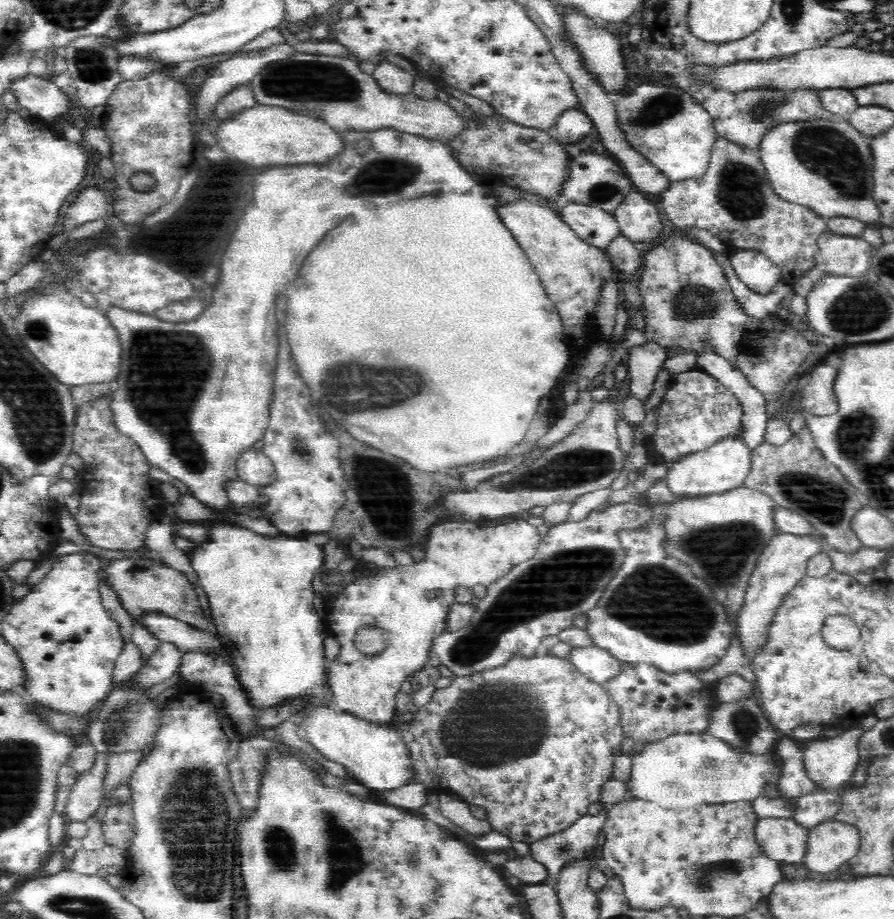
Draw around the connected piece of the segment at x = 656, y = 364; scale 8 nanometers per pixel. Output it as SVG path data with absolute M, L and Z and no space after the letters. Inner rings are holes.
M646 342L641 347L633 347L628 360L630 375L630 394L643 406L646 406L654 392L656 374L668 358L682 350L675 344L658 344Z

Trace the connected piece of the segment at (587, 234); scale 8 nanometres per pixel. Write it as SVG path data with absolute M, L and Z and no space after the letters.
M568 203L559 208L561 219L572 227L572 230L584 242L592 246L605 249L617 236L620 236L618 221L612 213L606 212L598 207L588 206L580 203Z

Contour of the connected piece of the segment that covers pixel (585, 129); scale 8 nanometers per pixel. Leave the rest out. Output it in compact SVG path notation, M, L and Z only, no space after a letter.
M572 110L559 116L551 132L565 147L568 144L578 144L580 140L584 140L592 132L592 126L592 121L586 113Z

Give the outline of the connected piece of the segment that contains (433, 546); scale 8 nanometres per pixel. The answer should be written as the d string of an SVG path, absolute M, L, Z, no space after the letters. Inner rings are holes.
M524 515L507 524L493 526L487 521L478 522L448 522L434 526L426 544L428 560L420 561L410 566L398 566L398 570L386 570L384 576L372 576L354 581L335 598L327 602L325 613L326 625L329 632L339 640L341 651L336 660L329 663L328 673L331 683L331 709L336 713L352 715L372 726L386 727L394 720L396 713L396 696L400 694L400 686L404 680L409 679L415 672L420 672L426 664L438 638L447 631L448 615L451 606L455 603L454 588L464 586L471 588L476 584L486 587L496 578L508 572L515 564L526 562L536 554L536 546L540 542L537 528L525 522ZM360 629L380 629L384 650L374 654L366 654L355 647L353 642Z

